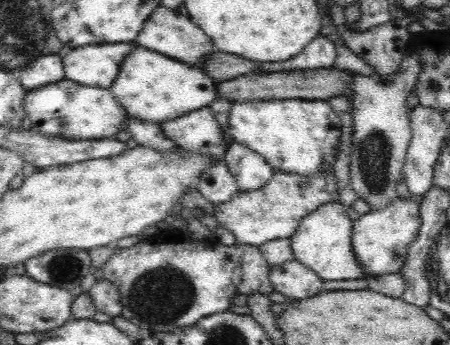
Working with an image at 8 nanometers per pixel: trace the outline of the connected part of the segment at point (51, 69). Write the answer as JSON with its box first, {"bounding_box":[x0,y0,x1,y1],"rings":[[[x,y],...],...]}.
{"bounding_box":[16,55,63,90],"rings":[[[46,55],[37,58],[34,62],[16,70],[19,83],[26,90],[37,89],[45,84],[61,81],[63,77],[63,64],[61,57]]]}

